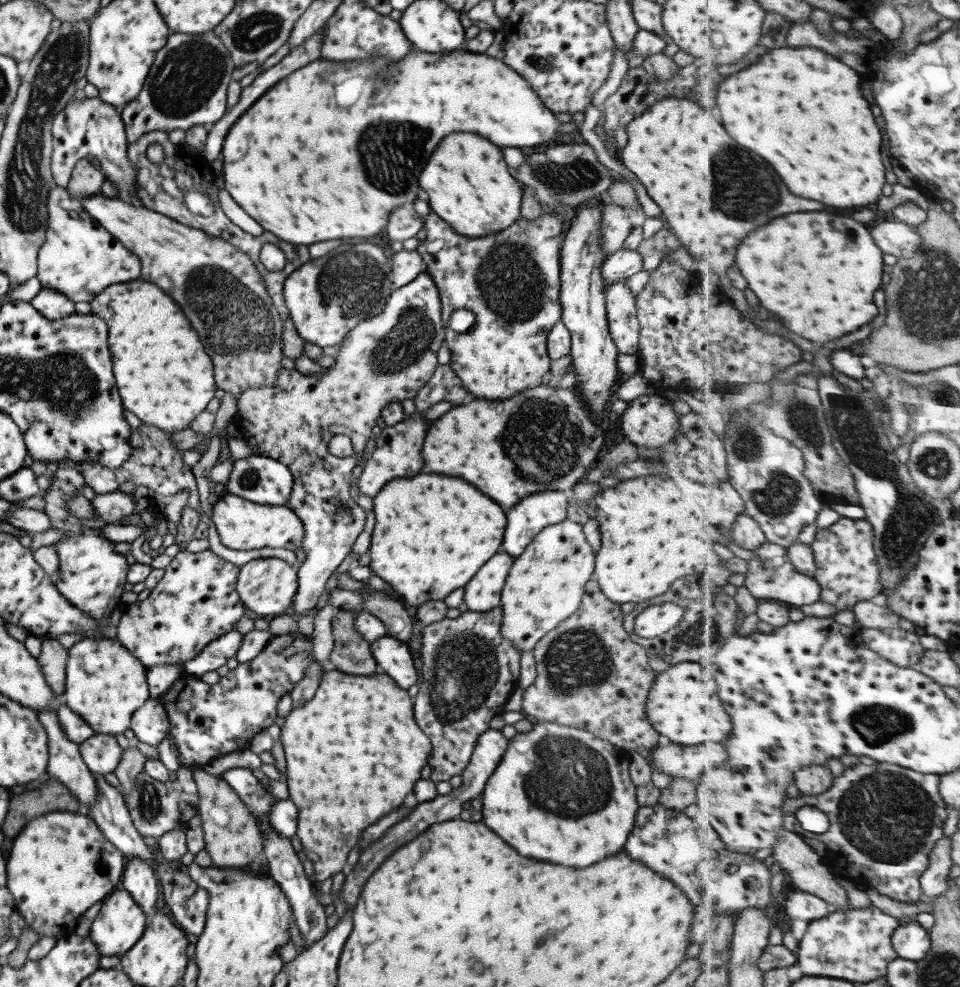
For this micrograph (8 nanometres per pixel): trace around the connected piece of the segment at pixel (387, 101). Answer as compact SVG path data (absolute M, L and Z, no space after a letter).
M419 49L411 50L399 59L399 64L391 66L387 59L361 59L360 61L330 61L315 59L307 66L299 67L299 70L291 72L287 78L279 80L275 86L271 86L259 100L253 102L253 106L239 116L239 120L229 128L227 136L223 139L220 150L222 158L221 173L223 188L227 190L231 198L243 208L245 214L249 214L257 224L261 224L267 232L275 234L279 240L293 242L293 244L309 244L309 242L323 242L323 240L337 240L337 238L359 238L359 236L375 236L379 234L385 224L387 216L393 208L407 202L413 202L417 196L417 176L427 162L433 148L439 144L439 140L451 132L475 132L483 138L487 138L493 144L501 146L523 146L531 148L535 144L543 144L550 140L557 140L559 134L557 127L561 124L553 117L553 113L543 106L542 100L531 90L523 77L519 76L512 68L509 68L500 58L490 57L485 53L474 53L463 49L447 51L444 53L424 53Z

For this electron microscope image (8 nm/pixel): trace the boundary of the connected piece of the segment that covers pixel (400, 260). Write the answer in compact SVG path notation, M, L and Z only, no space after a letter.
M399 250L392 254L389 261L392 288L396 289L411 282L419 273L424 272L425 263L414 250Z

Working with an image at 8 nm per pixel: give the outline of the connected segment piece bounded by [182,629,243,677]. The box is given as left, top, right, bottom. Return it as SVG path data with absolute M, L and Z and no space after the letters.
M235 629L230 630L227 634L212 640L201 652L198 652L191 660L182 664L184 673L200 677L209 670L217 670L227 662L227 658L233 658L243 635Z

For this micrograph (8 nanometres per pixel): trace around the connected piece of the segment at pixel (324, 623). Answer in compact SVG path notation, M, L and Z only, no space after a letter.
M329 603L319 609L314 616L313 630L309 634L312 642L312 656L322 664L322 674L330 667L328 658L333 644L330 620L335 616L336 610Z

